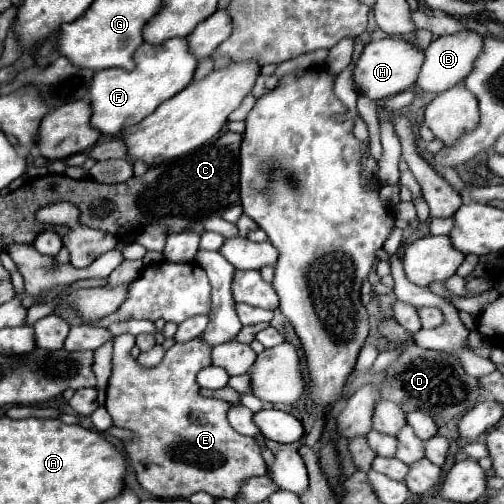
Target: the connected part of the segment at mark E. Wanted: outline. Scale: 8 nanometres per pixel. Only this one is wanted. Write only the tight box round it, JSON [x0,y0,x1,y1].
[106,334,268,498]

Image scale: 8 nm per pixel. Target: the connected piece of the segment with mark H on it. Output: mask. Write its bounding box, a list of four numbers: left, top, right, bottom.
[354,38,424,102]

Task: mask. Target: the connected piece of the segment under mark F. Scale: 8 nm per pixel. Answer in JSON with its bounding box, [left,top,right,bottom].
[88,38,198,136]

